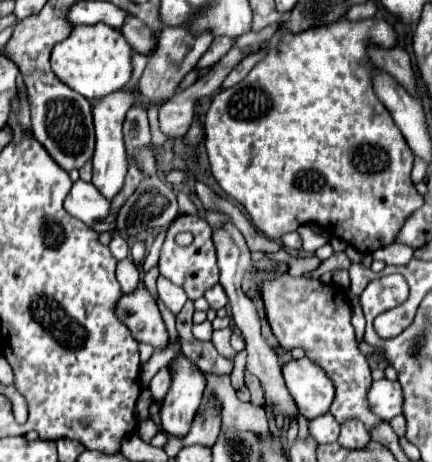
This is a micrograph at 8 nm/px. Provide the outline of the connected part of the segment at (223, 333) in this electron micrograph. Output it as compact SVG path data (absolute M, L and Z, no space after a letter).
M224 327L224 329L216 329L214 331L214 337L212 337L212 343L214 343L214 347L224 355L224 357L234 357L236 355L236 351L232 349L232 345L230 345L230 337L232 337L232 329L230 327Z

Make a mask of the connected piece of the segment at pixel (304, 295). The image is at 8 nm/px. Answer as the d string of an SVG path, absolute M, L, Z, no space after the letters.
M292 275L260 281L258 287L266 309L266 319L282 349L304 349L306 357L320 365L332 379L336 387L336 397L330 413L334 415L334 419L338 423L344 423L348 419L360 419L366 431L372 431L376 425L380 425L382 419L374 415L368 407L372 375L366 355L358 351L354 327L350 323L352 309L348 305L346 289L336 283L326 285L314 277L294 279Z

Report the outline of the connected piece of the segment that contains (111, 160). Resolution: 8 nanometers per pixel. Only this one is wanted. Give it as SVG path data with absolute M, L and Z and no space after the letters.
M134 55L134 73L132 79L128 83L128 87L124 87L124 91L116 91L116 95L108 95L104 99L98 99L94 105L94 127L96 127L96 153L94 153L94 177L92 183L94 187L108 199L112 201L122 185L124 185L124 177L128 171L128 161L126 161L126 149L124 149L124 139L122 139L122 123L126 117L126 111L130 109L134 97L132 97L132 87L138 83L144 67L146 67L146 59L144 55Z

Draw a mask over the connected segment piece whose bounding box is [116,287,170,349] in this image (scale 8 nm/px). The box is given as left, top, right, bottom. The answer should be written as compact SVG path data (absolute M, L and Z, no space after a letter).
M138 287L134 293L122 295L116 313L124 319L124 323L138 341L152 345L154 349L168 347L170 337L166 325L160 317L154 297L146 289Z

